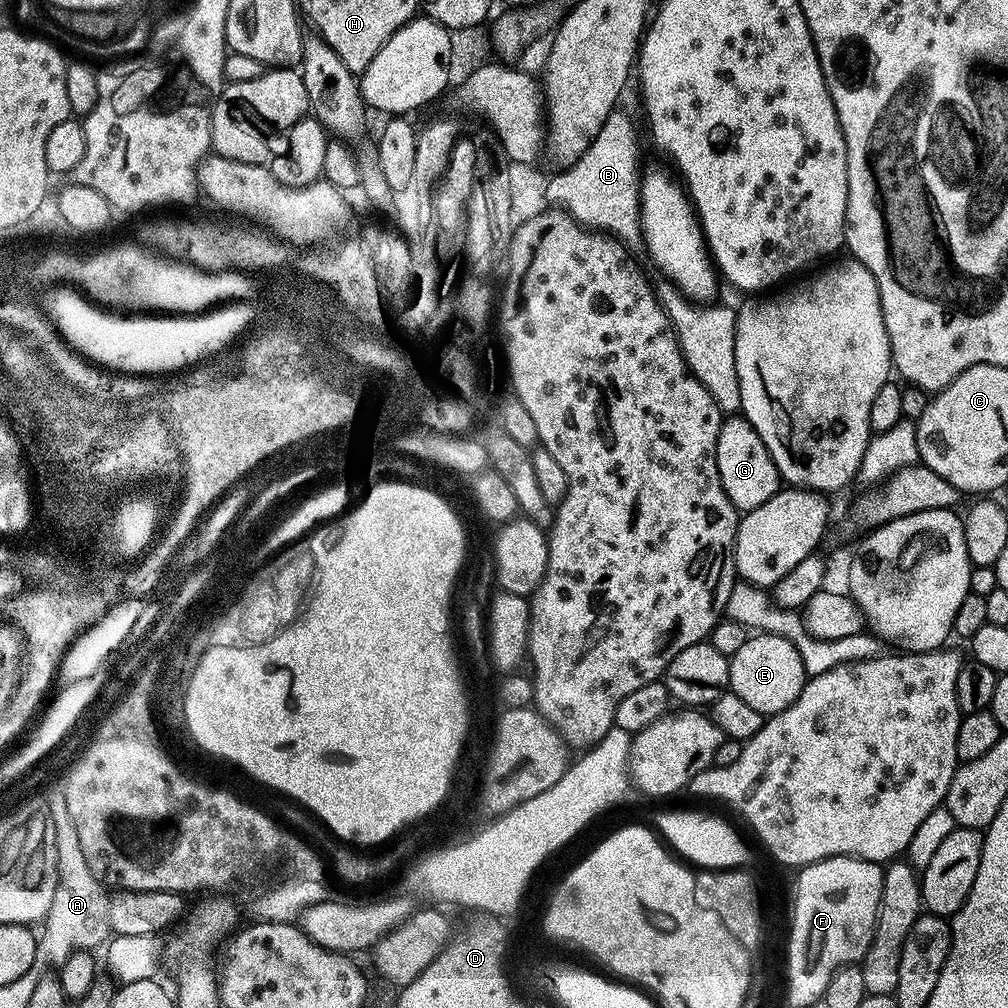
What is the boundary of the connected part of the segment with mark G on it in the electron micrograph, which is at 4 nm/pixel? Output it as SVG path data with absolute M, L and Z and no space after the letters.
M735 414L723 421L716 443L716 461L718 474L722 478L722 486L730 498L730 502L741 513L754 510L762 506L776 492L781 491L782 481L771 454L766 450L762 438L750 426L750 422L743 415Z

